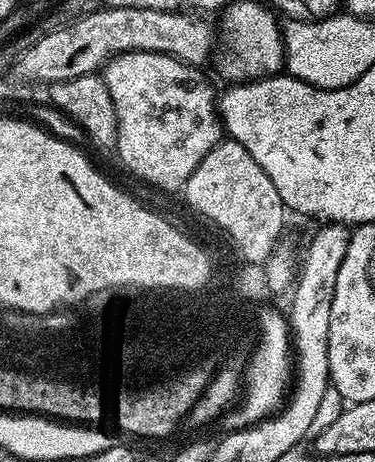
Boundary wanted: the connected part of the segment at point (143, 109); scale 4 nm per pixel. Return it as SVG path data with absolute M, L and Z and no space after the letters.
M124 52L116 55L115 58L111 58L101 71L100 76L108 88L108 96L112 96L112 104L116 108L116 120L118 121L116 151L118 150L118 158L136 177L143 178L148 185L155 186L158 190L181 191L185 187L188 176L192 176L192 172L196 172L200 160L204 160L204 156L208 156L208 152L212 152L212 148L216 148L216 144L223 141L224 127L218 113L216 90L214 94L213 84L201 74L202 72L197 66L190 66L186 62L181 62L172 56L161 54L160 52Z

